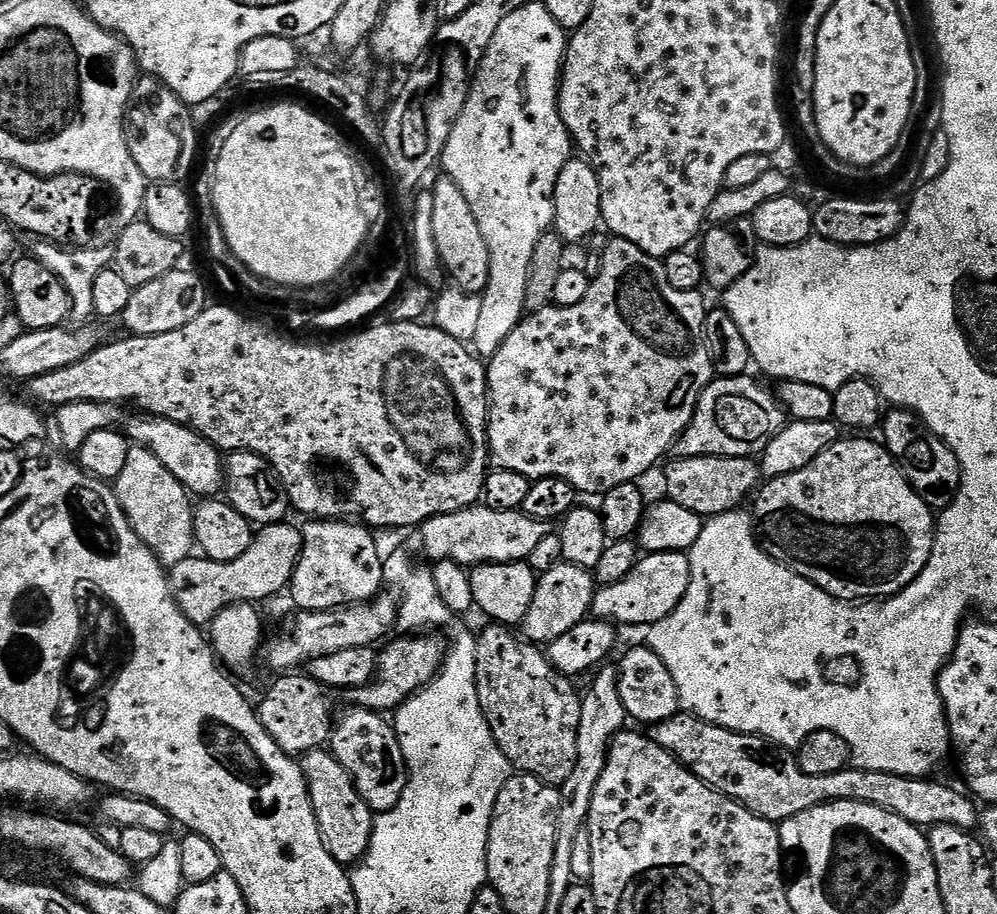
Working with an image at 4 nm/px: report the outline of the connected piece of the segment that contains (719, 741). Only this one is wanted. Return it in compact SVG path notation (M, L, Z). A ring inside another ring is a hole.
M677 714L661 724L651 725L650 735L662 750L666 750L679 764L684 764L702 782L726 794L746 806L754 814L773 822L783 822L794 818L794 814L802 814L802 810L810 810L814 806L829 804L835 800L850 802L866 802L870 806L882 806L882 810L898 814L898 818L906 818L916 828L931 830L937 824L961 828L964 832L972 832L978 824L978 804L970 798L967 791L959 792L936 778L923 776L899 776L886 774L882 770L862 770L849 766L838 770L838 774L806 774L798 766L795 755L779 744L774 744L762 736L747 736L745 732L735 732L717 724L700 720L691 714Z

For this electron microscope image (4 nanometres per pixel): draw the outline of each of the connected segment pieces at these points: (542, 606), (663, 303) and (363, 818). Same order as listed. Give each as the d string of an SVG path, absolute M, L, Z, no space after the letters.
M561 562L550 570L539 573L530 610L526 610L526 618L522 621L523 639L537 646L547 646L554 638L562 638L562 634L589 619L597 589L595 575L582 566Z
M612 238L609 241L604 248L604 256L599 257L600 271L592 276L592 285L590 290L586 290L586 298L582 298L582 302L577 302L575 306L561 308L549 306L535 309L531 314L525 315L520 324L514 326L510 338L502 342L500 349L486 364L489 403L488 450L491 463L496 468L522 474L531 481L542 478L562 478L570 482L570 486L580 494L584 492L603 494L614 490L614 486L639 481L641 479L639 476L646 475L660 459L663 461L675 449L676 441L690 426L696 402L705 386L714 378L710 354L704 345L704 327L709 309L704 308L701 293L674 290L674 286L670 286L666 278L663 263L657 257L638 250L634 242L626 242L619 238Z
M328 750L303 753L299 761L304 781L308 787L308 797L318 822L318 830L322 834L322 842L326 850L337 862L345 866L355 865L363 860L370 846L374 813L370 806L358 794L350 774L338 762L338 758Z

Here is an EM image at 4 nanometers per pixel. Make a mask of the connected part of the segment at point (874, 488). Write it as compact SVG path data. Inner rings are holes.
M841 438L835 444L829 445L824 452L818 454L812 462L803 466L802 469L794 470L793 473L788 473L785 476L769 479L759 489L755 500L756 505L750 508L750 515L760 549L766 555L772 556L775 560L786 565L790 570L794 570L802 578L806 578L810 582L814 582L822 590L826 590L826 594L830 594L836 600L868 602L873 598L895 596L907 584L919 578L932 553L932 538L936 535L933 509L912 489L899 464L896 463L896 460L890 455L883 443L877 441L875 444L872 440L847 440L847 438Z

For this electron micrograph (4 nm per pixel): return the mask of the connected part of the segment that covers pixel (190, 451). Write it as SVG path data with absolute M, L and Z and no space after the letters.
M151 414L140 416L132 416L129 420L127 417L123 421L122 431L129 441L152 451L158 462L162 462L162 466L166 466L166 470L170 470L170 474L174 474L174 478L178 478L178 482L182 482L182 486L187 488L193 497L215 497L219 493L216 491L219 488L221 491L225 483L221 449L215 448L205 436L184 424Z

